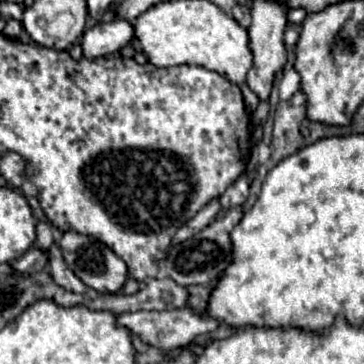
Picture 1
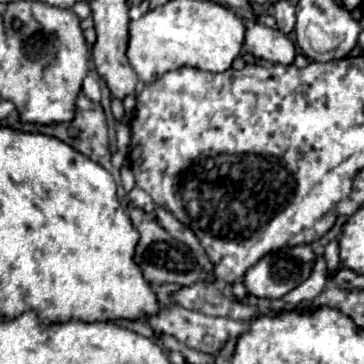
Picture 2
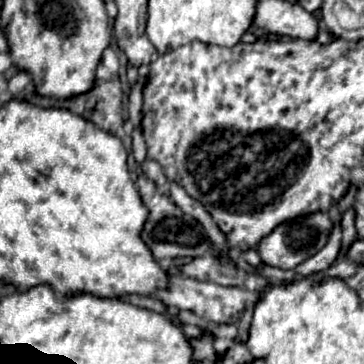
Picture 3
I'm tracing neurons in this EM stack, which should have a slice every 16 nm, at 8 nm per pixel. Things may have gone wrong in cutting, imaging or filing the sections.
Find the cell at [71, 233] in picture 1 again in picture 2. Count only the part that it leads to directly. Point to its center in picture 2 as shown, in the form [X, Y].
[281, 271]

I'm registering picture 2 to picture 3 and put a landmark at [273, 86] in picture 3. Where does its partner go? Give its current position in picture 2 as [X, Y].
[259, 109]

